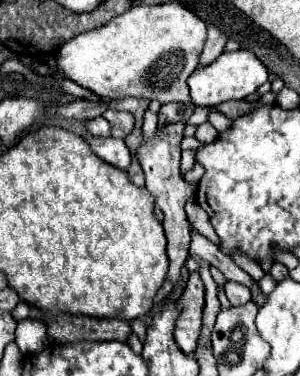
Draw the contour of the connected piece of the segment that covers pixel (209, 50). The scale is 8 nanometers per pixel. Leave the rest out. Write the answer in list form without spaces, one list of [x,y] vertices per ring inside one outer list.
[[[208,25],[208,39],[206,39],[206,45],[200,53],[198,67],[206,67],[206,65],[214,63],[220,57],[226,41],[228,41],[228,37],[224,37],[224,33],[220,33],[220,29],[216,29],[214,25]]]

